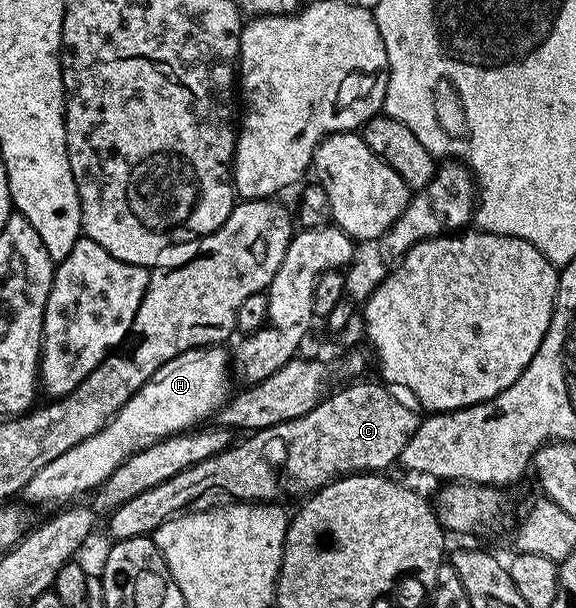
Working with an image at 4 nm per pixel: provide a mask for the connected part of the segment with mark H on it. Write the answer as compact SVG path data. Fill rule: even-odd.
M220 345L195 347L166 361L166 365L145 381L142 389L122 405L120 412L101 431L74 445L74 449L66 449L62 457L54 457L50 465L45 465L38 474L30 477L22 492L23 498L32 503L71 504L79 500L76 499L79 495L99 489L112 476L114 469L118 469L118 465L125 463L135 451L211 420L230 399L230 355L224 349Z

